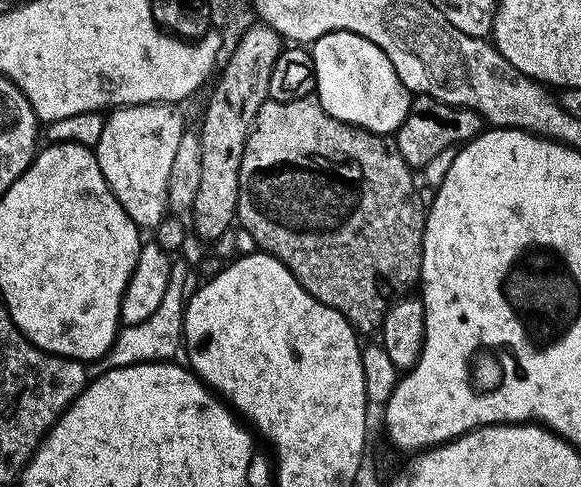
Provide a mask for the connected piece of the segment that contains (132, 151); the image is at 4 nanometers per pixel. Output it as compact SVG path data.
M168 102L130 104L107 113L101 138L94 151L96 161L122 210L137 228L152 230L166 215L170 166L178 142L186 131L184 120Z

